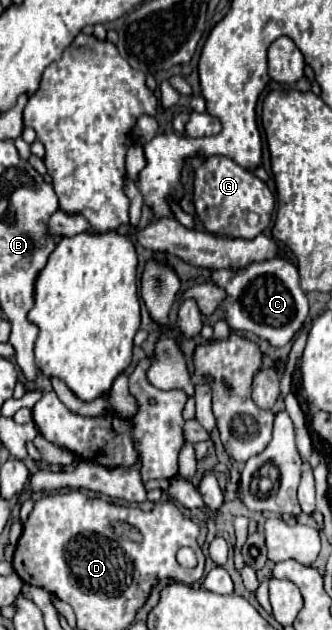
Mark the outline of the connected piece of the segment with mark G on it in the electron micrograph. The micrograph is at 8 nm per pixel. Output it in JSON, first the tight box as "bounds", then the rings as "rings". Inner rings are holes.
{"bounds":[194,157,274,239],"rings":[[[208,157],[194,175],[194,207],[204,227],[214,235],[254,239],[272,219],[274,195],[252,171],[228,157]]]}

